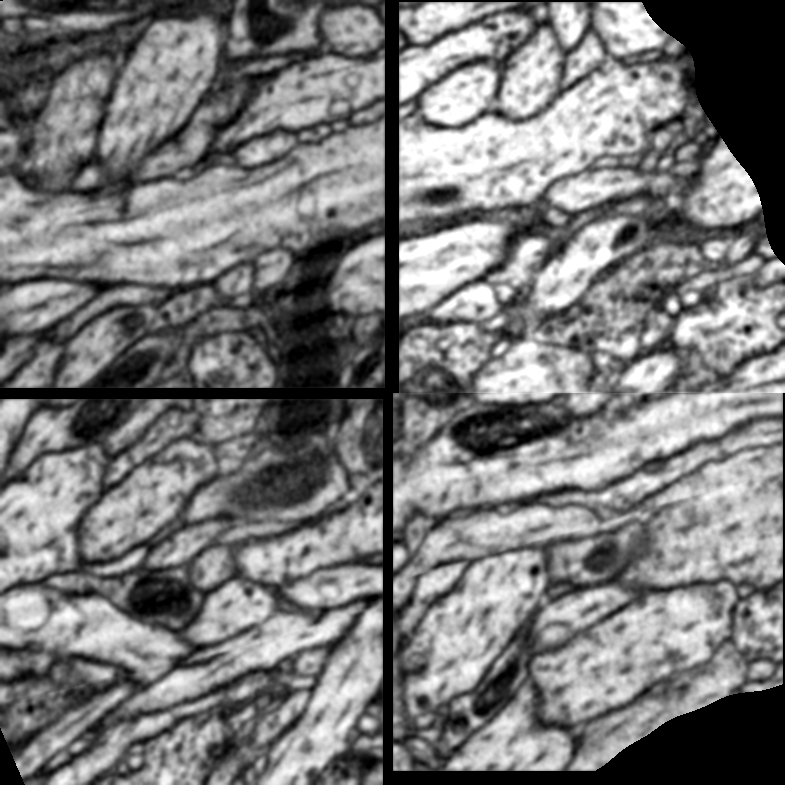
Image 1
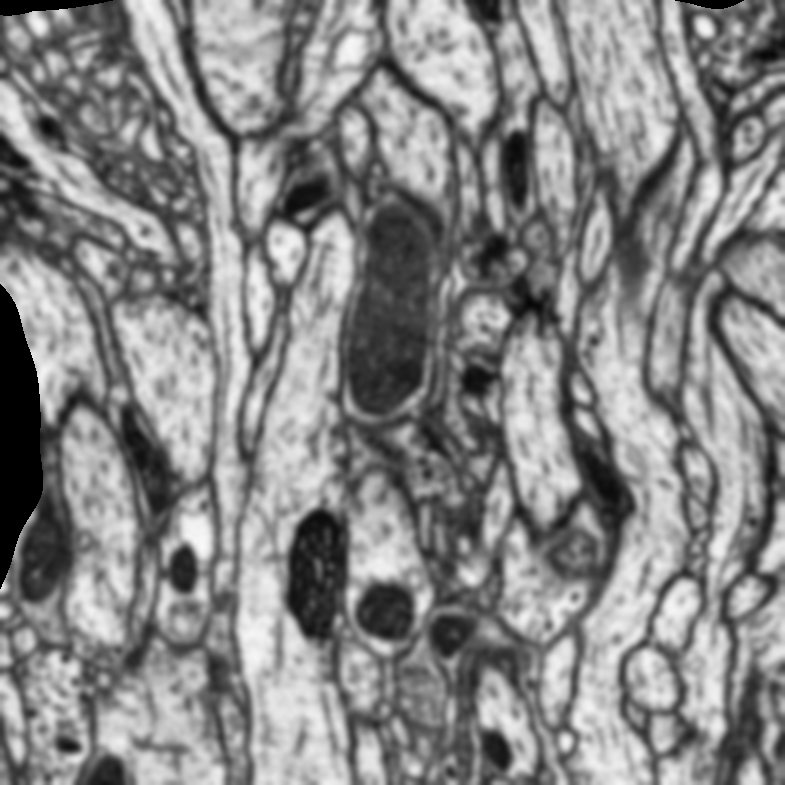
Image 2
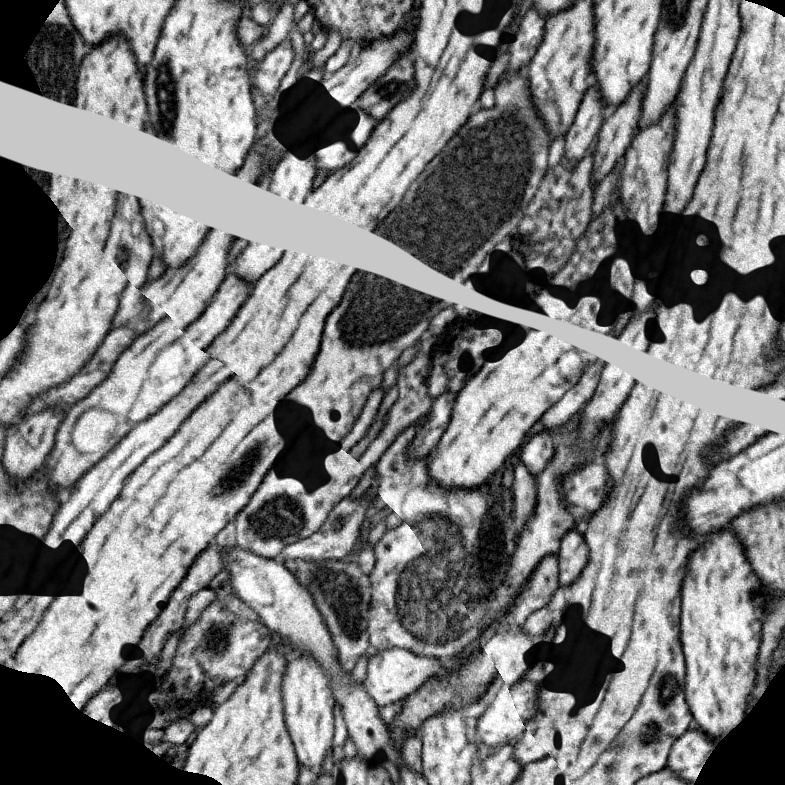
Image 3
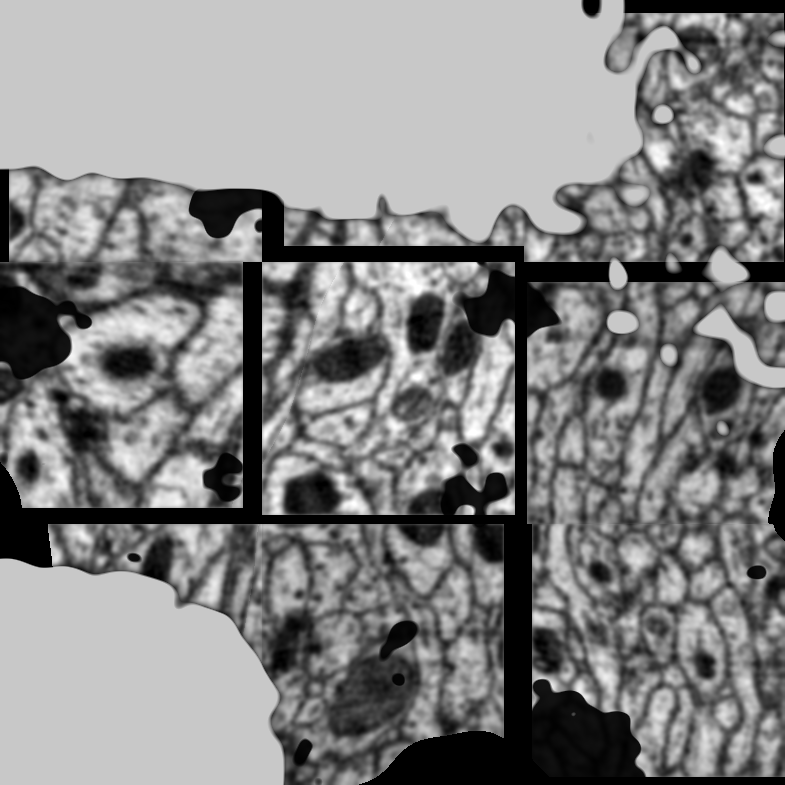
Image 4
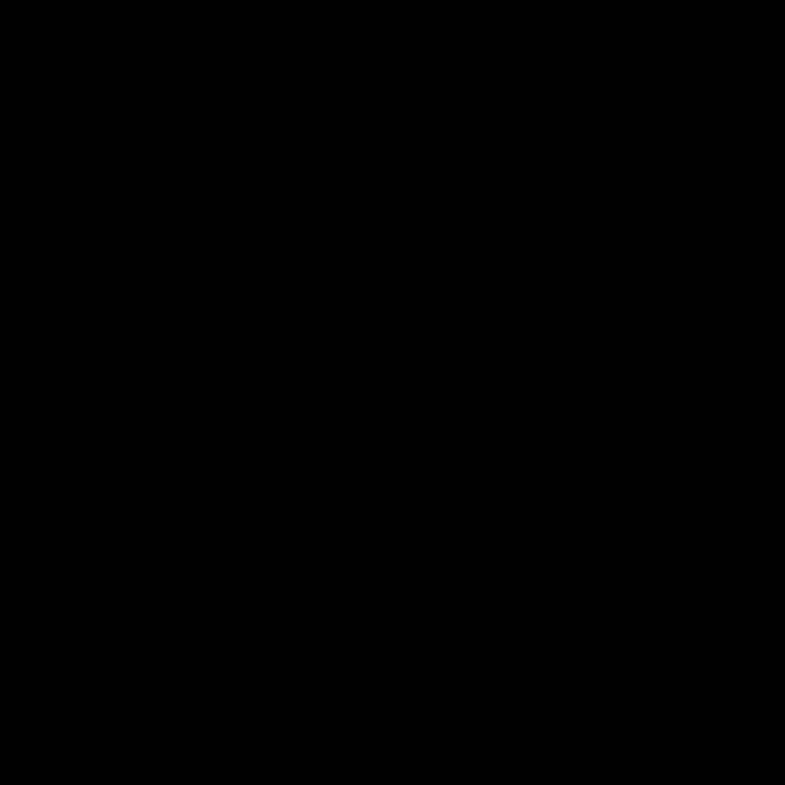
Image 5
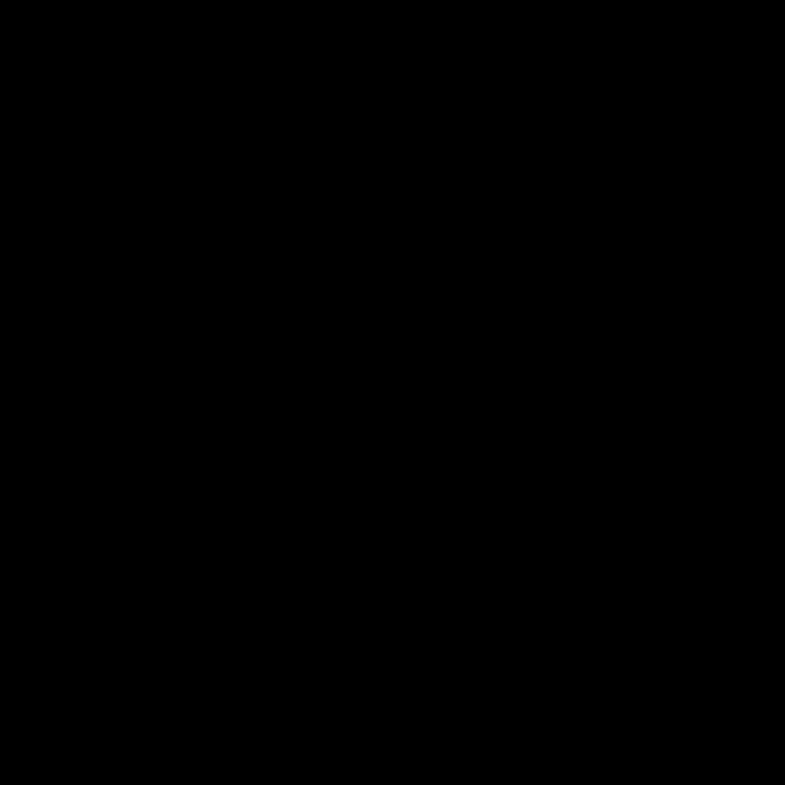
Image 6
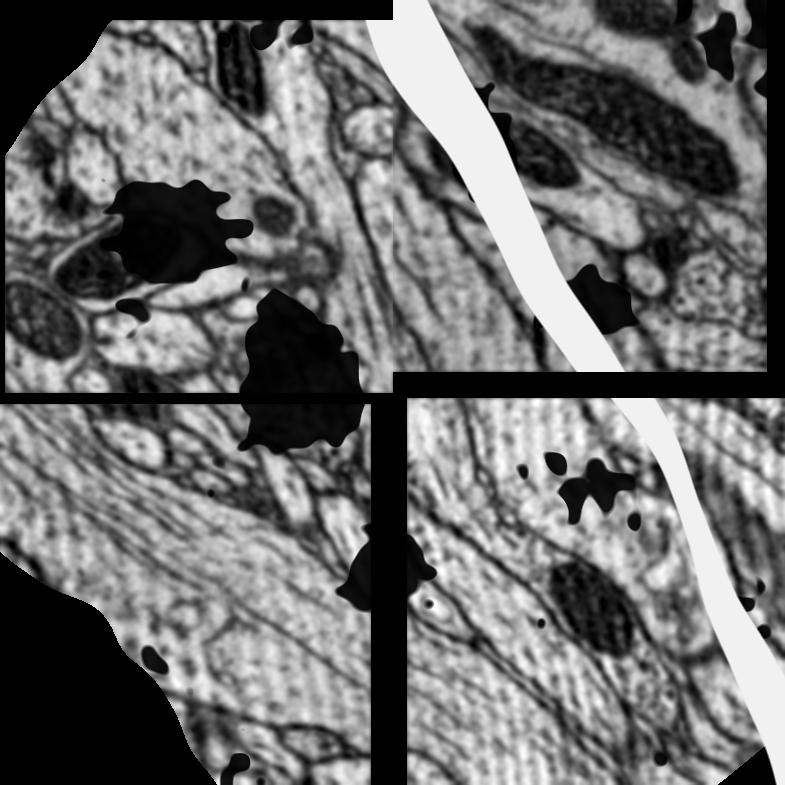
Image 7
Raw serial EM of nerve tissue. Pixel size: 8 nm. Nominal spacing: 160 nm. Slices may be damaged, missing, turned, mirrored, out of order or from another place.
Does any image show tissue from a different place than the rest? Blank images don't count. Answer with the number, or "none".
4

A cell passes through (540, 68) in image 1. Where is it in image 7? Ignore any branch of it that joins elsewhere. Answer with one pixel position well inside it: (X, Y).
(162, 342)

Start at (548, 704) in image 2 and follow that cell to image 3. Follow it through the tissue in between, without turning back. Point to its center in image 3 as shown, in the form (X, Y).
(390, 675)

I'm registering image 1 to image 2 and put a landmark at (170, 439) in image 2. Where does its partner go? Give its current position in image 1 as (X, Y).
(496, 627)

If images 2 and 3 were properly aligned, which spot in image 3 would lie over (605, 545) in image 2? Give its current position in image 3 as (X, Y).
(450, 572)

